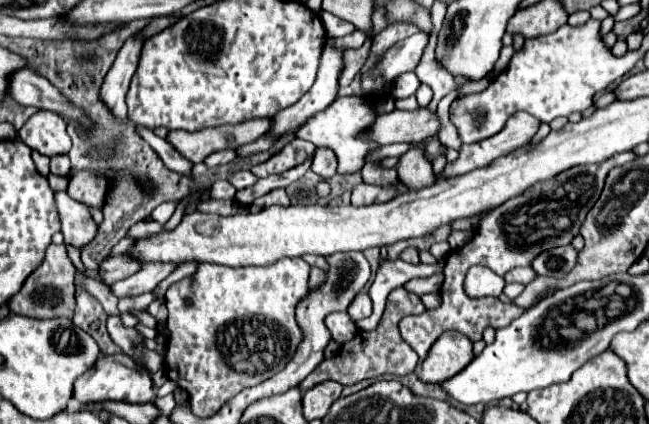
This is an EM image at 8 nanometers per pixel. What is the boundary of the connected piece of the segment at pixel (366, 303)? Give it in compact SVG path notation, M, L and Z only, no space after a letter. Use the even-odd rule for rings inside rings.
M359 292L357 296L355 296L355 300L351 302L351 306L349 306L349 316L357 322L357 320L361 320L361 318L367 318L367 316L371 316L371 300L367 298L367 294L365 292Z

